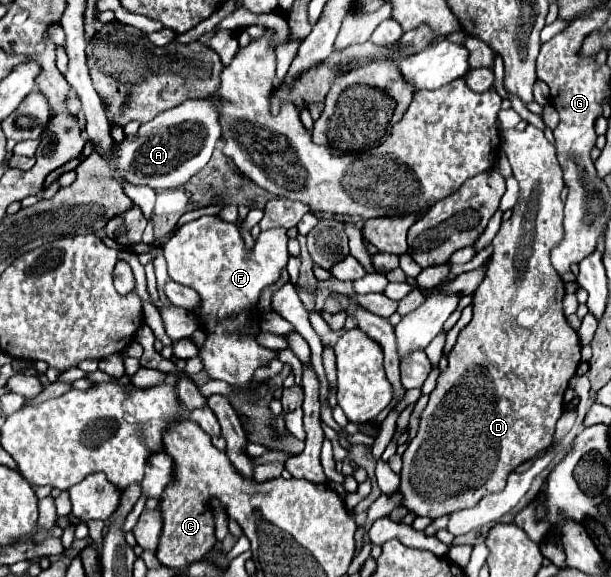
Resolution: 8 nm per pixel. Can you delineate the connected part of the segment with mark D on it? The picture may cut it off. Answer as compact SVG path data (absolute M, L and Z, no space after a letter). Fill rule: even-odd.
M527 123L527 127L523 131L515 128L503 130L500 128L500 144L499 150L505 151L505 155L509 157L509 163L513 167L513 175L519 181L519 201L513 207L513 215L507 221L507 225L501 225L499 233L493 239L493 255L491 255L491 263L487 267L487 275L483 279L483 283L479 285L479 289L473 295L473 319L469 325L465 325L457 337L457 345L453 347L453 351L449 353L449 365L447 369L439 375L437 379L437 387L433 389L433 393L429 395L429 403L425 407L425 411L421 413L421 425L417 435L411 439L407 451L403 453L403 469L401 469L401 485L399 491L403 495L403 507L407 507L409 511L415 511L419 517L427 515L431 519L437 519L441 515L447 513L455 513L461 509L467 509L471 505L475 505L479 499L483 499L489 493L497 493L503 489L507 475L511 471L515 471L517 465L521 465L523 461L533 459L539 451L543 451L551 441L553 441L553 433L555 433L555 423L563 413L563 393L569 385L569 379L577 373L577 367L581 363L581 341L575 329L571 329L567 325L567 319L563 315L563 297L565 297L565 285L563 279L559 277L559 273L551 267L551 249L557 247L563 241L563 201L561 201L561 191L563 191L563 169L557 161L555 149L553 145L547 141L545 133L541 129L537 129L535 125Z

